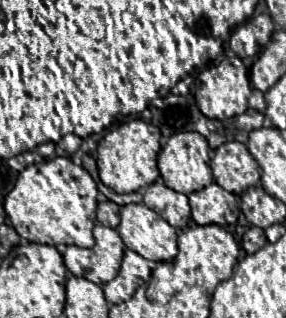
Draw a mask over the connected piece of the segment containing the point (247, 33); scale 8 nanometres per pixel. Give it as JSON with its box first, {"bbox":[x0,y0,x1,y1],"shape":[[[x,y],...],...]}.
{"bbox":[232,20,260,58],"shape":[[[250,20],[234,30],[234,34],[232,34],[232,50],[234,50],[240,58],[258,54],[260,48],[258,48],[258,44],[256,44],[256,38],[254,38]]]}

